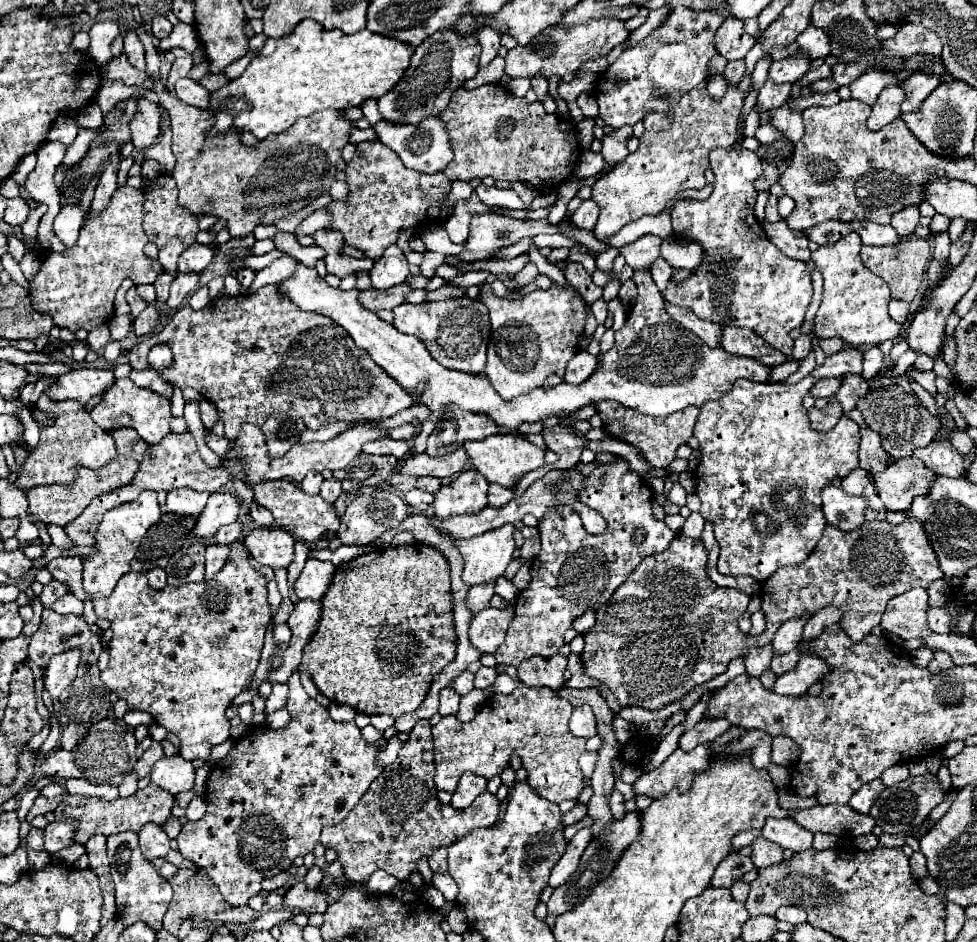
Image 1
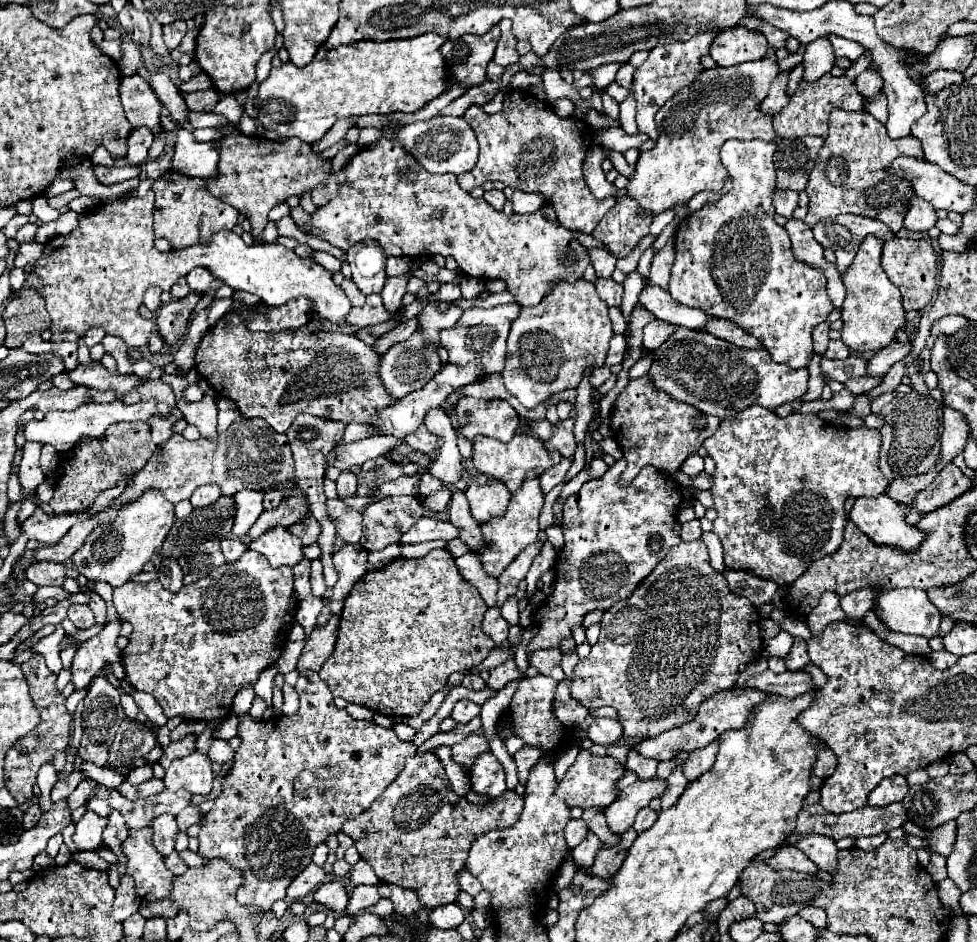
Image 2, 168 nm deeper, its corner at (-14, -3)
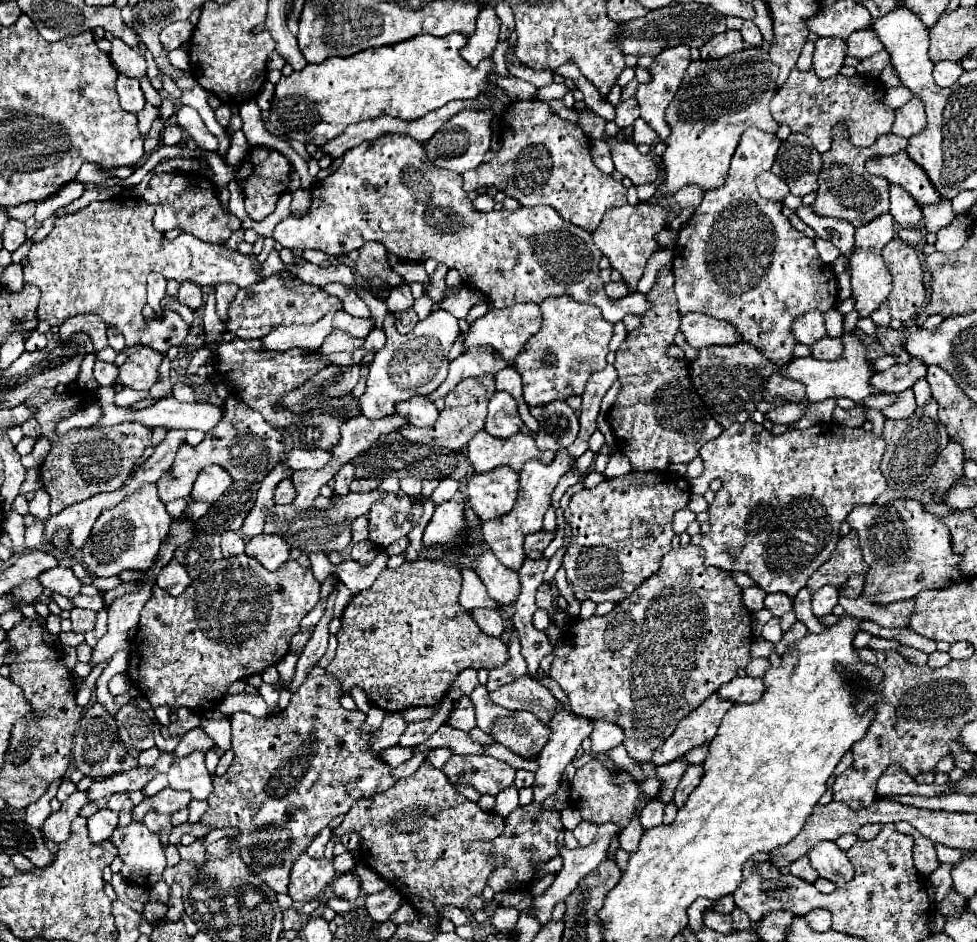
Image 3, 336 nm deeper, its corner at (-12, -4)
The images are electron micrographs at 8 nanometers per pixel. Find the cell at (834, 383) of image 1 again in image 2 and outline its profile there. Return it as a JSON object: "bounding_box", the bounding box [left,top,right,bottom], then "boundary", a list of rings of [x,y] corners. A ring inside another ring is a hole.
{"bounding_box":[844,376,884,394],"boundary":[[[860,376],[860,378],[852,378],[848,380],[844,386],[854,392],[854,394],[866,394],[868,390],[872,390],[874,386],[878,386],[884,380],[884,376],[876,376],[876,378],[868,378],[868,376]]]}

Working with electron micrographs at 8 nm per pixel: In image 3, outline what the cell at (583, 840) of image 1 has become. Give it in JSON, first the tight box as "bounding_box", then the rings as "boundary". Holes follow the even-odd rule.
{"bounding_box":[574,821,596,847],"boundary":[[[582,821],[582,823],[574,829],[574,837],[578,839],[578,843],[580,843],[582,847],[590,845],[592,839],[594,839],[594,835],[596,835],[596,825],[590,823],[590,821]]]}

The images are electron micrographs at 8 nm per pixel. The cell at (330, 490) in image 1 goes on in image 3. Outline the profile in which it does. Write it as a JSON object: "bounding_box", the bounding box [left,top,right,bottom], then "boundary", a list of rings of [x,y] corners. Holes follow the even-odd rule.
{"bounding_box":[334,463,354,495],"boundary":[[[346,463],[338,469],[338,473],[334,475],[334,493],[336,495],[348,495],[350,493],[350,483],[354,479],[354,467],[352,463]]]}

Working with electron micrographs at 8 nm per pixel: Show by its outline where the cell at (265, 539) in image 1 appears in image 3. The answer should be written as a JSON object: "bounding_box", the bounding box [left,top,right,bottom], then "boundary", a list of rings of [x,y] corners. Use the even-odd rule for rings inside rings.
{"bounding_box":[246,533,290,571],"boundary":[[[262,533],[246,543],[246,555],[254,555],[268,571],[276,571],[290,559],[290,545],[280,535]]]}

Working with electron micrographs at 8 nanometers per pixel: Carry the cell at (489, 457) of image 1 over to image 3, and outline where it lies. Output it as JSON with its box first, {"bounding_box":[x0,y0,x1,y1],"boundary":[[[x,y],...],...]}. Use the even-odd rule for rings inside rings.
{"bounding_box":[468,431,554,473],"boundary":[[[478,431],[468,443],[468,459],[476,473],[490,473],[496,467],[510,467],[520,473],[524,463],[538,459],[544,465],[554,461],[552,451],[536,449],[534,437],[526,433],[516,433],[508,439],[496,439],[486,431]]]}

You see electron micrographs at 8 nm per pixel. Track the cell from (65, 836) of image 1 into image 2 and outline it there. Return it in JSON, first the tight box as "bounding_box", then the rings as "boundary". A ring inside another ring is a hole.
{"bounding_box":[74,812,106,850],"boundary":[[[86,812],[80,822],[76,822],[74,842],[80,850],[96,850],[102,844],[102,832],[106,828],[106,818],[96,812]]]}

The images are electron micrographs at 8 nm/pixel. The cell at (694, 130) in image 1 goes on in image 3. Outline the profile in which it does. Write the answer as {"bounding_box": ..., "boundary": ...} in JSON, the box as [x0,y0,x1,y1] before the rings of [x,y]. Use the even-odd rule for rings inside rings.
{"bounding_box":[654,47,778,199],"boundary":[[[746,47],[736,55],[728,55],[716,61],[692,61],[688,73],[684,75],[684,81],[680,83],[680,89],[676,91],[676,97],[666,109],[664,119],[672,129],[672,133],[666,141],[666,151],[662,155],[664,181],[658,185],[654,197],[660,199],[666,195],[674,195],[686,185],[698,185],[704,191],[722,187],[742,131],[746,131],[748,127],[758,127],[766,133],[778,131],[778,123],[774,121],[768,109],[770,97],[776,93],[776,85],[774,85],[776,77],[778,77],[778,69],[762,47]]]}

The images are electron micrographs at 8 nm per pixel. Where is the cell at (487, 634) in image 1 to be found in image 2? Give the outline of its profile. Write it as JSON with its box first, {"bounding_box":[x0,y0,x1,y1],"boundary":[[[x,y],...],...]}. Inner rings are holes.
{"bounding_box":[482,608,508,646],"boundary":[[[488,608],[482,620],[482,630],[496,642],[496,646],[500,646],[506,638],[508,638],[508,622],[502,618],[500,608]]]}

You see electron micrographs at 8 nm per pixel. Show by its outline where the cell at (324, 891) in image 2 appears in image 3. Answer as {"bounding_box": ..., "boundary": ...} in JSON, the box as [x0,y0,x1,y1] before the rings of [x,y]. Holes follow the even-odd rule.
{"bounding_box":[332,873,360,901],"boundary":[[[346,873],[340,875],[332,881],[332,895],[346,899],[346,901],[354,901],[360,895],[360,881],[354,873]]]}

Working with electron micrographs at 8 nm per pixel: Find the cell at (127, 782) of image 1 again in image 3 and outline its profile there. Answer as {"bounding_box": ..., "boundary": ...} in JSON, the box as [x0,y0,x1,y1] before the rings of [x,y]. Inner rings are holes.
{"bounding_box":[138,747,160,767],"boundary":[[[152,747],[152,749],[148,749],[148,751],[142,751],[140,757],[138,757],[138,767],[152,767],[158,757],[160,757],[158,747]]]}

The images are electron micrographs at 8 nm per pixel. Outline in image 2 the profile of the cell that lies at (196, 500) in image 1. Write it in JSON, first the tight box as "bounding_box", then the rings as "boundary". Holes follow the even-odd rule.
{"bounding_box":[190,484,222,508],"boundary":[[[206,484],[206,486],[198,488],[198,490],[192,494],[190,502],[192,502],[194,508],[204,508],[204,506],[214,504],[220,496],[222,496],[222,490],[220,490],[216,484],[210,484],[210,486]]]}

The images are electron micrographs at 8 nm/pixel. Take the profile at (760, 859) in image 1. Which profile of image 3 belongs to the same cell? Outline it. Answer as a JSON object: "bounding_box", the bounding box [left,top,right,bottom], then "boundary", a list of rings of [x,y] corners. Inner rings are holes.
{"bounding_box":[780,855,818,883],"boundary":[[[804,855],[804,857],[800,857],[800,859],[796,859],[796,861],[794,861],[794,863],[790,863],[788,867],[782,867],[780,871],[782,871],[782,873],[796,875],[796,877],[800,877],[800,879],[808,881],[808,883],[814,883],[814,881],[818,879],[818,873],[812,869],[812,865],[810,865],[810,861],[808,861],[808,857],[806,857],[806,855]]]}

